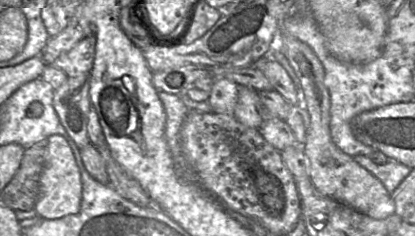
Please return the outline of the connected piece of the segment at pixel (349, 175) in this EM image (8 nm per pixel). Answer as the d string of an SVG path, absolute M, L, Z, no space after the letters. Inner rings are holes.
M288 32L281 37L281 52L287 57L301 86L301 101L309 116L309 126L303 142L303 149L309 163L309 178L323 195L341 202L373 219L385 219L395 212L392 195L382 182L359 165L355 159L341 151L330 134L330 94L324 83L325 69L306 43Z

